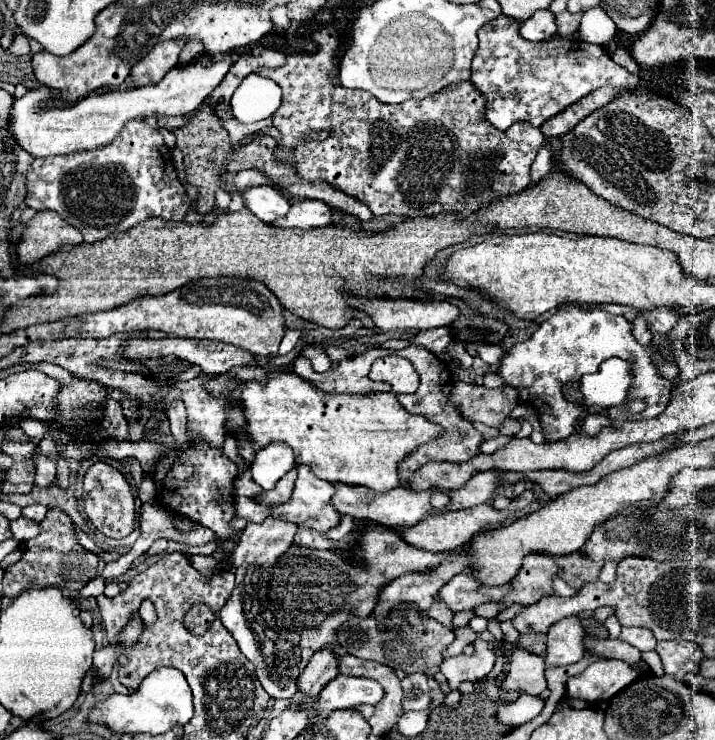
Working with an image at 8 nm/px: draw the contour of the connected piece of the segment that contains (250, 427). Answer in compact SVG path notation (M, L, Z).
M232 372L220 374L218 378L208 380L206 390L214 398L224 398L226 404L234 400L234 392L238 390L238 402L244 410L246 426L236 436L238 454L242 458L254 458L258 448L270 442L286 442L296 456L296 464L306 464L312 472L326 482L342 482L350 486L366 486L376 492L390 492L398 486L398 462L412 454L420 444L438 438L442 428L424 416L410 414L400 406L394 394L366 394L366 396L348 396L348 394L324 394L310 382L298 378L292 372L270 372L268 382L262 384L258 380L236 380Z

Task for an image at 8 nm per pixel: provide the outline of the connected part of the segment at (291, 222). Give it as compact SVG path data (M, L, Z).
M302 200L290 206L290 212L284 218L274 220L276 228L318 228L332 222L332 210L318 200Z

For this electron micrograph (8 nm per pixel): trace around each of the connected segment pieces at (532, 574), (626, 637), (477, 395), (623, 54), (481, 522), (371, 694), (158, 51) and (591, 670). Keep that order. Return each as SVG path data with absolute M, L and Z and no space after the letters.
M528 554L522 562L522 568L510 582L512 590L500 602L486 602L474 608L476 616L496 618L502 610L512 604L530 606L540 602L544 596L556 596L552 588L552 580L558 574L560 566L548 554Z
M622 628L620 640L636 646L638 650L654 650L656 648L656 638L646 628Z
M454 382L450 400L466 420L482 422L486 426L500 426L516 406L518 390L512 386L488 390L484 386Z
M618 48L616 52L612 52L612 60L616 62L616 64L620 64L620 66L624 66L628 72L634 72L634 74L640 74L642 72L642 68L638 66L638 62L632 58L632 54L628 52L628 50L624 50L624 48Z
M526 490L522 494L522 498L510 502L510 506L506 510L494 510L488 504L478 504L478 506L472 506L472 508L466 508L466 510L458 510L458 512L444 512L444 514L438 512L438 514L432 514L430 518L424 518L422 522L418 522L418 526L410 526L410 530L398 530L398 528L392 528L392 530L396 530L398 534L402 534L404 542L412 544L414 548L428 550L428 552L452 552L456 548L460 548L462 542L468 542L482 528L486 528L490 524L502 522L510 512L526 508L532 500L534 500L534 492L532 490Z
M338 674L322 692L320 698L314 700L314 704L302 706L302 708L320 708L320 716L312 714L310 724L314 724L318 718L326 718L336 708L354 708L358 704L370 704L376 706L384 698L382 686L372 678L356 678L356 676L344 676Z
M176 38L176 40L166 40L154 46L154 50L132 68L130 77L135 87L158 83L168 70L172 70L178 64L178 56L184 44L186 40Z
M598 660L590 664L580 676L568 680L568 696L588 702L610 700L624 686L642 676L644 664L632 666L622 660Z

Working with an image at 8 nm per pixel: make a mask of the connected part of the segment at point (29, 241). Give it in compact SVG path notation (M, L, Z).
M36 212L36 216L26 224L22 238L18 242L16 254L20 264L34 264L34 260L42 260L44 256L64 248L82 244L80 230L66 224L54 212Z

